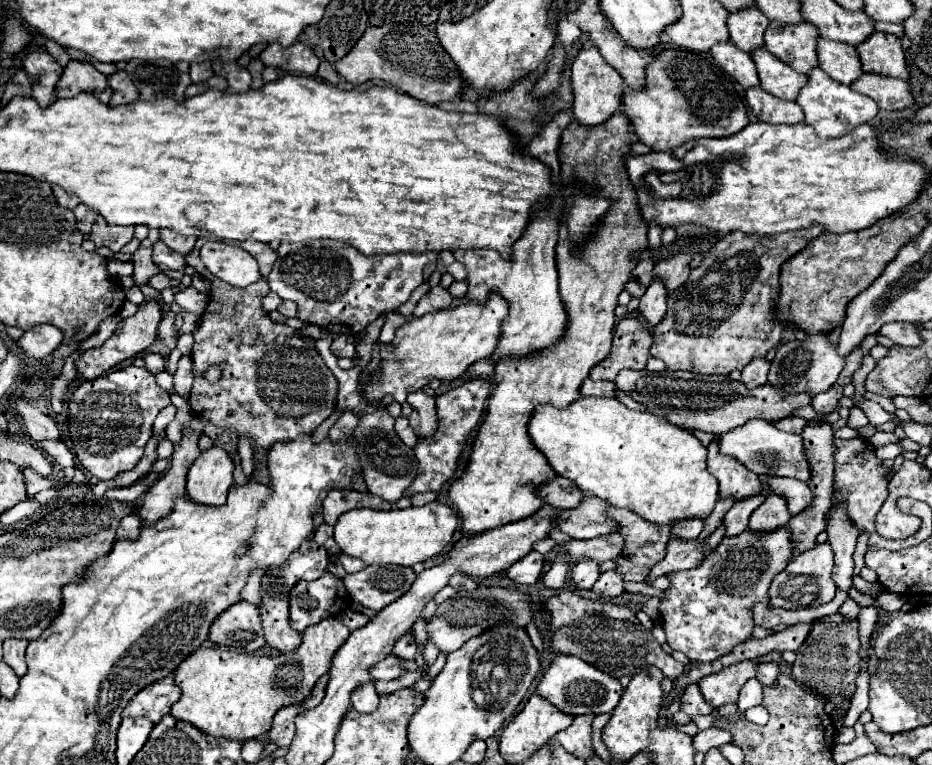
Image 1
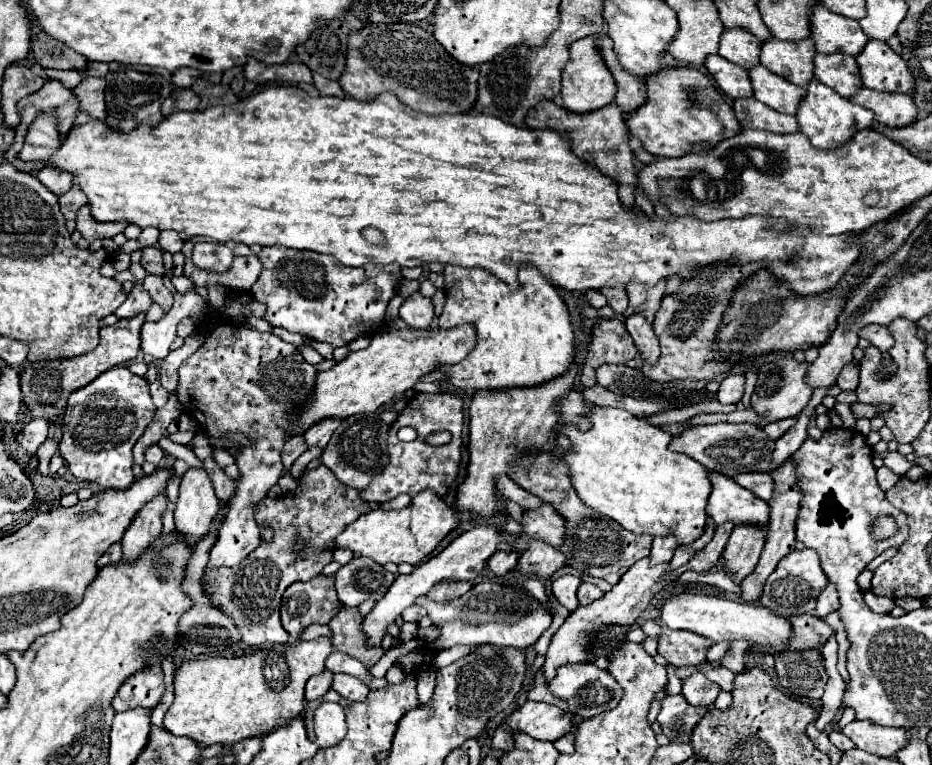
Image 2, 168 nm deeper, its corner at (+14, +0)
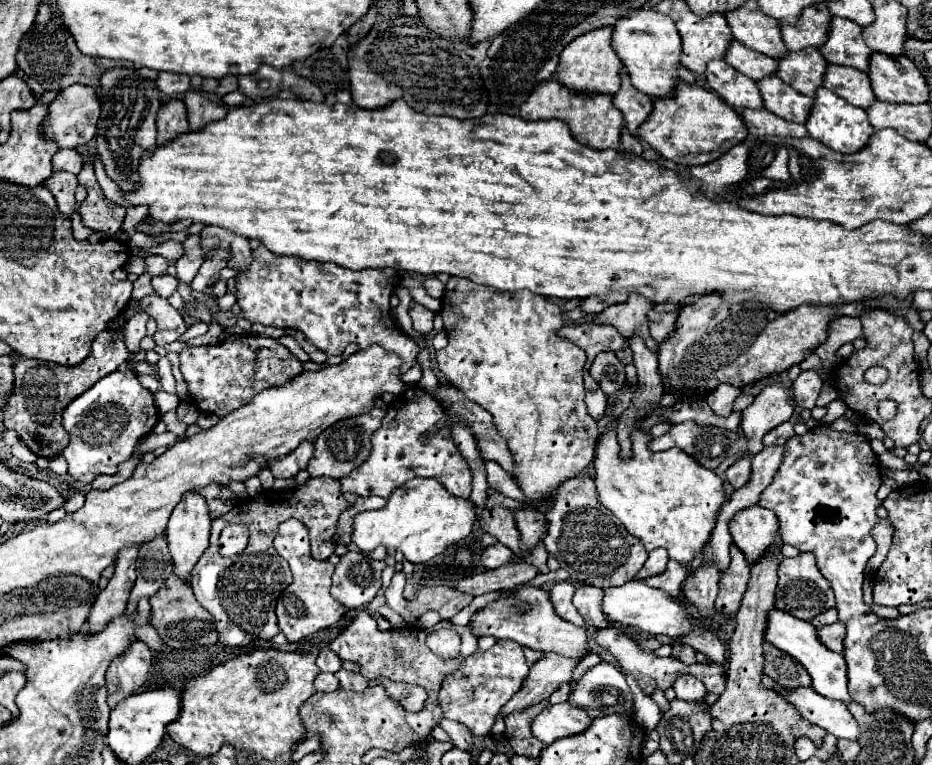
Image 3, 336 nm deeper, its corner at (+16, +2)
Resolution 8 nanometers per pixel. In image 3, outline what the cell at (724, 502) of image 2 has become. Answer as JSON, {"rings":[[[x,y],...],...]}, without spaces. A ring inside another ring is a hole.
{"rings":[[[760,504],[736,514],[736,518],[728,526],[734,544],[746,556],[750,566],[760,562],[768,548],[778,546],[778,542],[782,542],[778,536],[776,516]]]}

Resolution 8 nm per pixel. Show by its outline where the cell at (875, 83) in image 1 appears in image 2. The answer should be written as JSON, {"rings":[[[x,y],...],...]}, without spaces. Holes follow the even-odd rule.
{"rings":[[[860,88],[854,96],[850,96],[850,102],[860,104],[874,112],[874,118],[886,126],[906,126],[916,120],[916,106],[908,94],[890,94],[890,92],[878,92],[870,88]]]}

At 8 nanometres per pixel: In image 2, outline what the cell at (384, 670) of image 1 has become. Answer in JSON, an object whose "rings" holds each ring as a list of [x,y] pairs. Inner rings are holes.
{"rings":[[[334,650],[328,660],[326,660],[326,670],[330,672],[344,672],[344,674],[350,674],[350,676],[356,676],[358,680],[362,680],[364,684],[370,684],[374,680],[370,668],[366,664],[362,664],[360,660],[344,654],[344,652],[338,652]]]}

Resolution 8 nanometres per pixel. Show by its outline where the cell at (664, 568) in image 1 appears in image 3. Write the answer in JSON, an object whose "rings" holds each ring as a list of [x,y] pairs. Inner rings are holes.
{"rings":[[[544,654],[542,660],[538,660],[530,674],[526,676],[522,688],[510,698],[510,702],[500,710],[500,716],[506,718],[508,714],[516,710],[526,710],[528,706],[534,706],[542,700],[546,700],[560,684],[570,682],[572,670],[576,668],[580,660],[570,660],[564,656]]]}

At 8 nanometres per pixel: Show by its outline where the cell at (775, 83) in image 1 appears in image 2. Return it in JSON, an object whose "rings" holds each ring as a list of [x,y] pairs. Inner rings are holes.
{"rings":[[[756,64],[754,68],[750,68],[748,74],[752,80],[756,100],[760,100],[766,106],[770,106],[778,112],[784,112],[784,114],[796,112],[798,100],[802,100],[802,92],[806,92],[806,88],[796,86],[782,76],[776,76],[762,64]]]}

